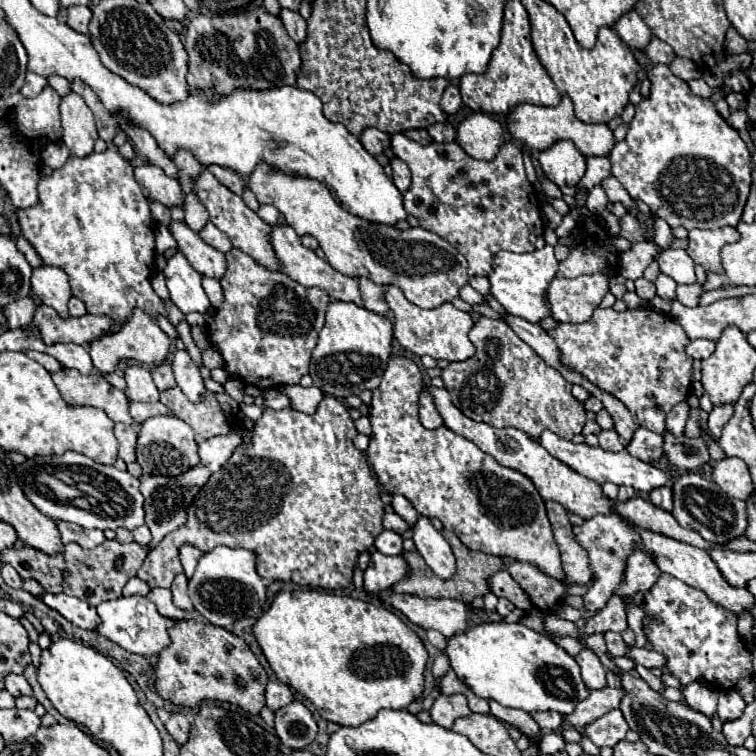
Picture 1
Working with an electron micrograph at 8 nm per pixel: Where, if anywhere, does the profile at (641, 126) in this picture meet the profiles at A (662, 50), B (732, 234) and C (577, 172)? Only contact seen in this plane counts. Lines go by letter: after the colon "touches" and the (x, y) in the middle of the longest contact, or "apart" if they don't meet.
A: touches (660, 63)
B: touches (713, 228)
C: apart

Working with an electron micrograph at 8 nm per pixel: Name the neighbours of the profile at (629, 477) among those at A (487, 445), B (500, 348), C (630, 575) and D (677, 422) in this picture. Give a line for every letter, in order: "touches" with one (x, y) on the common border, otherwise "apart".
A: touches (567, 464)
B: touches (552, 432)
C: apart
D: apart

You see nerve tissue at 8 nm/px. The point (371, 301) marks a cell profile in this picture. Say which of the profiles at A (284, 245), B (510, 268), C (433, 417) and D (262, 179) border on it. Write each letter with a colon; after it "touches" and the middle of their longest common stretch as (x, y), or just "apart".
A: touches (359, 292)
B: apart
C: apart
D: touches (371, 280)

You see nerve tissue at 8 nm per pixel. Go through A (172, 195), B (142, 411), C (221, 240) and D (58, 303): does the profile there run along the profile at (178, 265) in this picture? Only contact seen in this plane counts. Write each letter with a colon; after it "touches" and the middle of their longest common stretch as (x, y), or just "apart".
A: apart
B: apart
C: apart
D: apart

